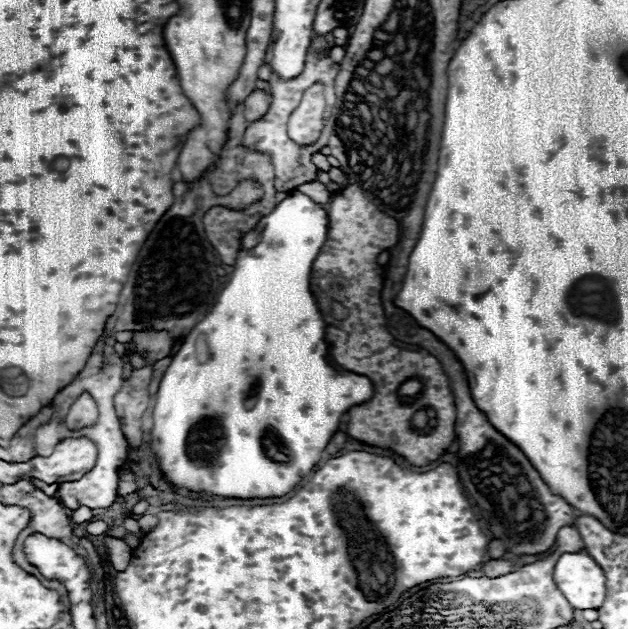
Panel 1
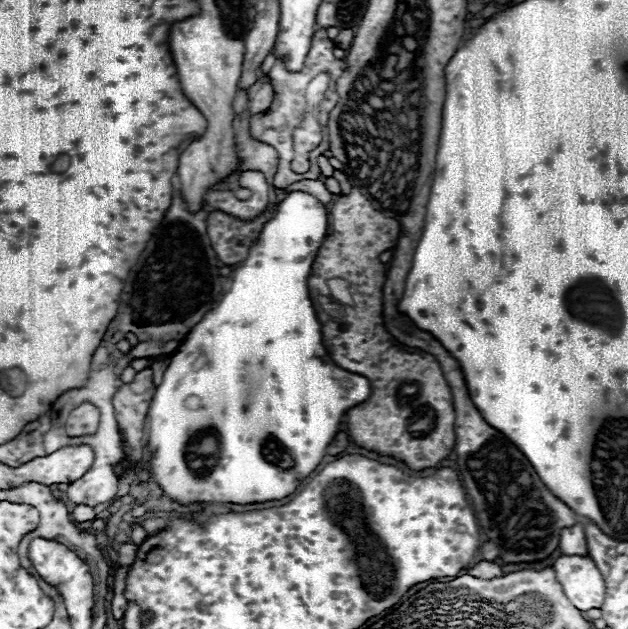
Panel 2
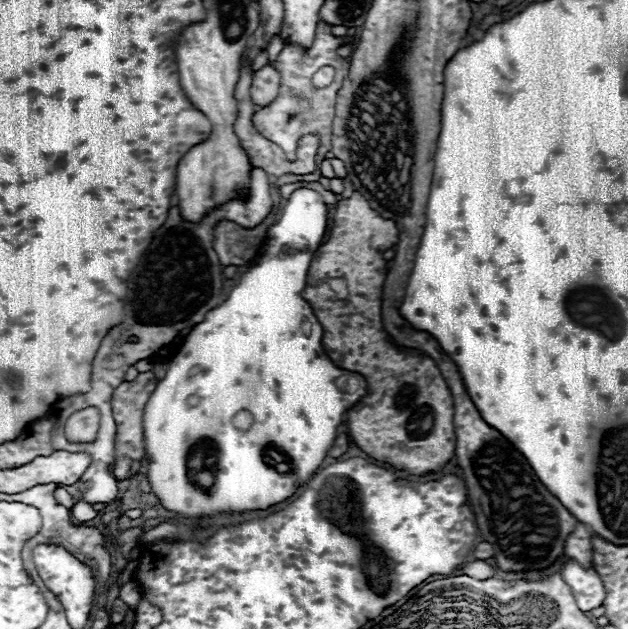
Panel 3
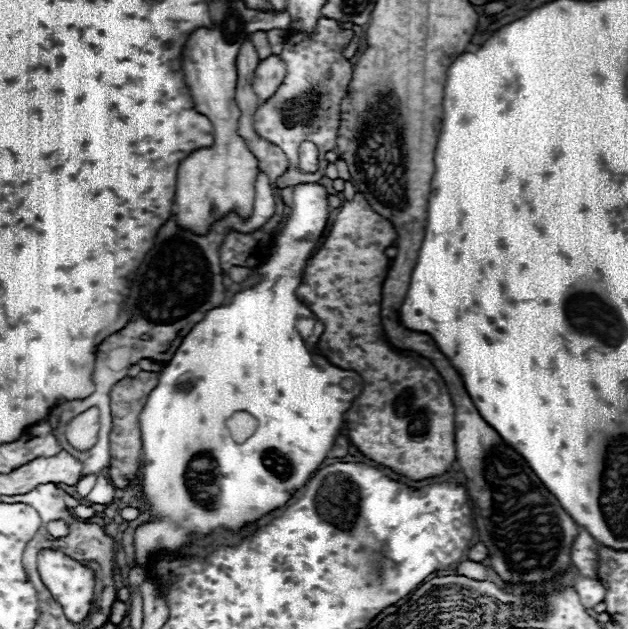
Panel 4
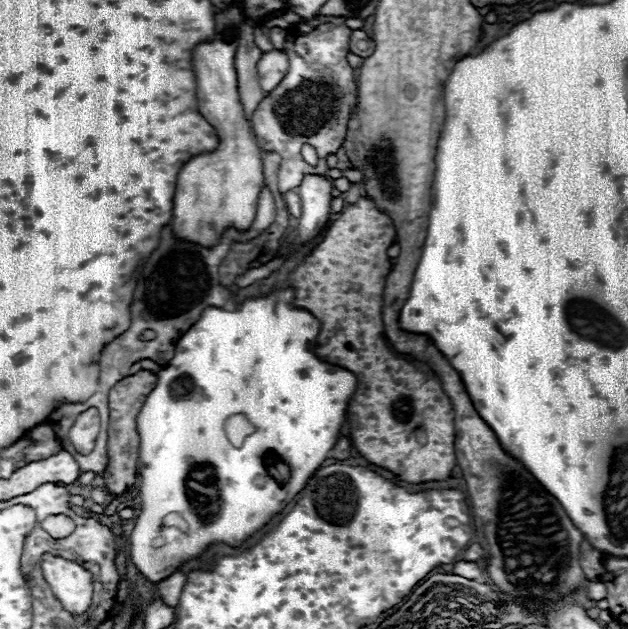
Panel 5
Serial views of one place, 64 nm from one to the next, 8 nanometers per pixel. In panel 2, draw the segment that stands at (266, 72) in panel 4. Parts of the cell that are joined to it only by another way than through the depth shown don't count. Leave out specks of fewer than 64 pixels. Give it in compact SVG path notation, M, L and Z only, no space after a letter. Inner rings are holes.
M264 76L262 80L258 80L258 82L248 90L248 112L250 112L250 116L268 110L268 106L272 104L272 98L274 98L272 84L270 84L268 78Z

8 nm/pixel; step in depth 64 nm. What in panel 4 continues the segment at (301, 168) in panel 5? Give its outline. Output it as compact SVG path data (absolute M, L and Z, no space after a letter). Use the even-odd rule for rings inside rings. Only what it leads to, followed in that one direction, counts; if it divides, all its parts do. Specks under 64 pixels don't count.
M320 18L310 38L302 34L292 34L284 42L282 58L286 64L286 78L276 90L276 94L270 100L266 100L254 114L256 132L272 144L278 144L290 162L290 170L276 180L278 188L296 186L304 182L318 182L324 176L324 154L336 148L336 136L340 126L340 98L346 94L352 76L352 64L342 56L342 50L348 46L352 36L354 32L340 30L338 22ZM326 70L332 70L332 78L328 80L324 78ZM302 140L312 140L318 146L320 168L314 174L302 174L296 170L298 146Z

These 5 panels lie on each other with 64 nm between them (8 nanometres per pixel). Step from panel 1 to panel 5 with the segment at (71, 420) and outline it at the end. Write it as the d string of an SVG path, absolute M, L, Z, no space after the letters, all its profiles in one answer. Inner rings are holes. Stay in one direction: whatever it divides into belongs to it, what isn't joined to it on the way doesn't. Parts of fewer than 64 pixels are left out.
M88 408L86 412L82 412L74 426L68 432L70 442L74 444L74 448L80 454L88 454L94 450L94 442L98 438L100 432L100 418L98 418L98 410L96 408Z

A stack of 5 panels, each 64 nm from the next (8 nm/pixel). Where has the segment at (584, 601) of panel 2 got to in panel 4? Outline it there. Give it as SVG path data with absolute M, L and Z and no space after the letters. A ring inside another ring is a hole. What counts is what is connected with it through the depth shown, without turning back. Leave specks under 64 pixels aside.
M574 570L572 582L574 582L574 590L576 590L576 594L586 610L594 608L596 604L600 604L604 600L606 588L602 586L602 582L598 578L588 578L588 576L580 574L578 570Z

